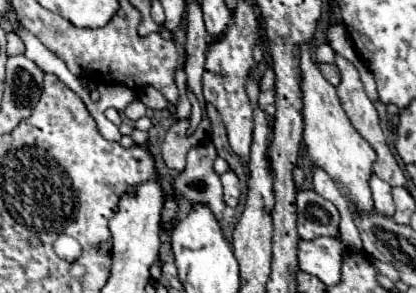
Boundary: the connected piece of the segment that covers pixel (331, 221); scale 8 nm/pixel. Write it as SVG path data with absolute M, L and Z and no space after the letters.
M311 189L297 191L297 231L301 239L337 235L339 211Z

